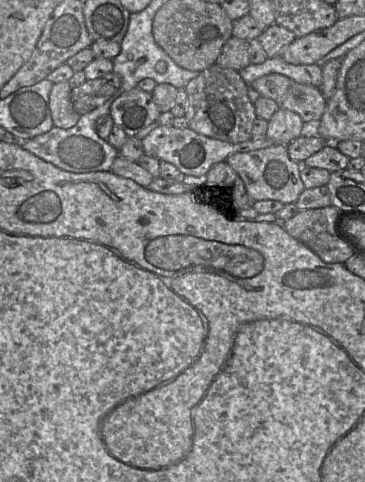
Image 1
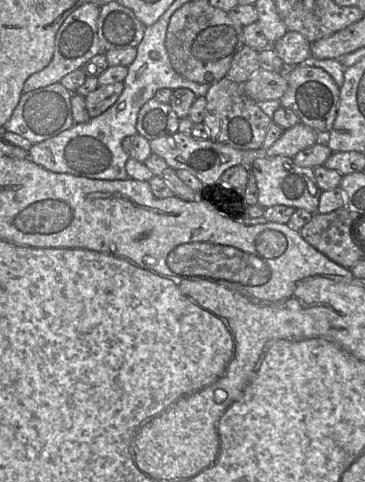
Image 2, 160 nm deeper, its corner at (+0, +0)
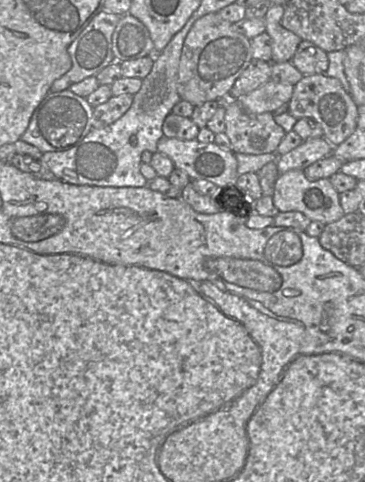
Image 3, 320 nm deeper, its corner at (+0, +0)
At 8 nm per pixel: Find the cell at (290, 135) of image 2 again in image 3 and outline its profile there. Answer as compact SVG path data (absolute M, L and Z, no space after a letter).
M308 138L293 150L276 159L281 173L292 169L304 170L314 162L333 154L334 146L324 138Z

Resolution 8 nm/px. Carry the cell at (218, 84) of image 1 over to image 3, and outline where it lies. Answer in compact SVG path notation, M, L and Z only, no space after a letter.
M229 96L228 99L218 100L222 102L224 120L226 124L225 134L232 145L232 151L236 153L260 155L275 153L286 131L276 123L273 113L252 113L245 110L236 100Z

